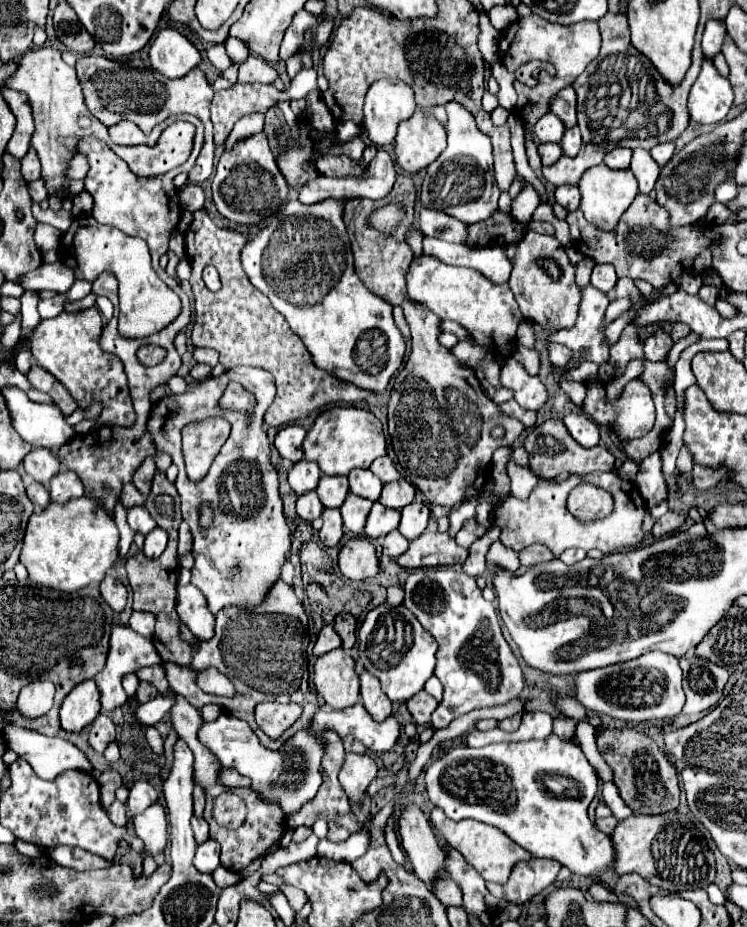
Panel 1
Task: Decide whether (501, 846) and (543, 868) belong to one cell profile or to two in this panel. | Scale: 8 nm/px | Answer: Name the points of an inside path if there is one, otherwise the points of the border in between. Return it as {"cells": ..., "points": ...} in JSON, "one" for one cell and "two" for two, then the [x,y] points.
{"cells":"two","points":[[486,882],[506,883],[509,880],[513,867],[521,861],[529,861],[532,856]]}

